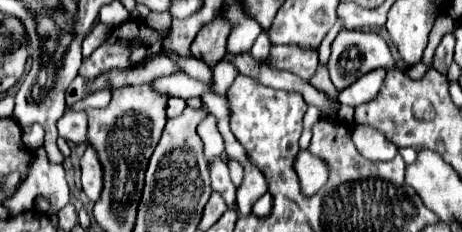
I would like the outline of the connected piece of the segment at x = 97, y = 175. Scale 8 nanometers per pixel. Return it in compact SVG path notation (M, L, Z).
M86 147L80 165L82 165L82 191L90 201L96 201L102 191L102 167L92 147Z

